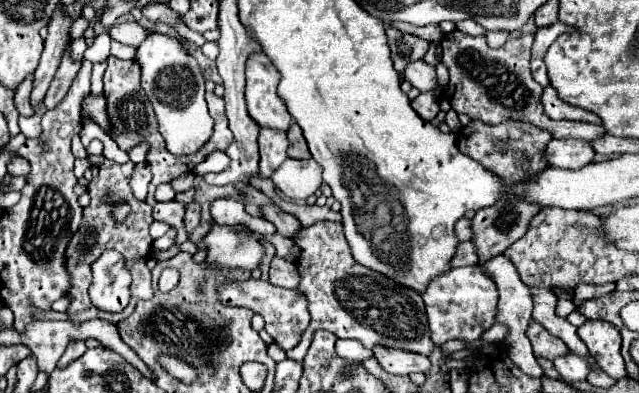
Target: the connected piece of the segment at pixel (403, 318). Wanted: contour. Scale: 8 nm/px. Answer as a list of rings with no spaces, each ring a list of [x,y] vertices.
[[[315,223],[303,229],[295,243],[301,249],[297,259],[301,281],[297,285],[297,291],[303,293],[309,301],[311,323],[309,329],[303,333],[299,345],[287,353],[289,359],[297,359],[299,363],[303,363],[311,343],[311,335],[317,329],[331,331],[339,339],[357,339],[367,349],[373,349],[373,345],[385,345],[421,355],[429,355],[433,351],[435,345],[427,327],[427,315],[421,295],[413,289],[401,287],[399,283],[373,269],[355,263],[341,223]]]

